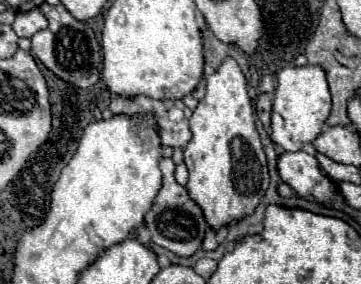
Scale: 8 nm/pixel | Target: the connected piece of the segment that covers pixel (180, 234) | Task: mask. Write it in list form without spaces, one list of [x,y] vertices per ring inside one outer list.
[[[162,158],[160,170],[162,170],[162,188],[160,188],[150,212],[146,214],[146,226],[152,234],[154,244],[158,244],[158,246],[182,256],[182,258],[188,258],[200,248],[204,234],[208,230],[208,224],[204,220],[198,204],[194,204],[190,200],[186,188],[174,180],[174,161],[172,158]]]

